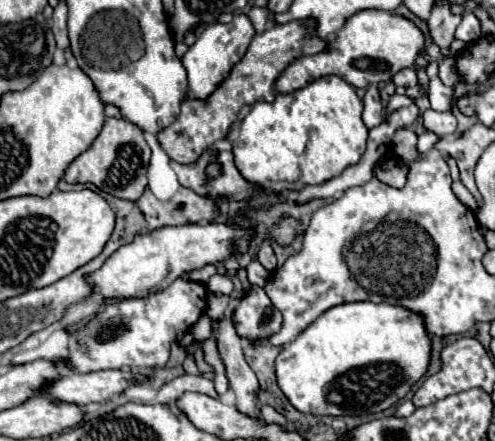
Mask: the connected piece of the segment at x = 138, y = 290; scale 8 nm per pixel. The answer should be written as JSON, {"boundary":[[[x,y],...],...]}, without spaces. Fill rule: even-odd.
{"boundary":[[[189,223],[177,227],[159,227],[147,235],[137,235],[133,243],[121,245],[97,271],[85,275],[93,293],[105,299],[135,299],[169,287],[177,277],[201,269],[209,263],[225,261],[231,253],[245,251],[253,231],[221,223]]]}

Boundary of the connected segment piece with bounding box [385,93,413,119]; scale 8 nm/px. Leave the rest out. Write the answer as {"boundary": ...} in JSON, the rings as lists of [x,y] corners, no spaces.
{"boundary":[[[403,93],[391,95],[391,99],[389,99],[389,103],[387,103],[387,115],[385,115],[385,119],[387,119],[393,111],[397,111],[397,109],[401,109],[401,107],[407,107],[407,105],[411,105],[411,103],[413,103],[413,99],[411,99],[411,97],[405,97]]]}

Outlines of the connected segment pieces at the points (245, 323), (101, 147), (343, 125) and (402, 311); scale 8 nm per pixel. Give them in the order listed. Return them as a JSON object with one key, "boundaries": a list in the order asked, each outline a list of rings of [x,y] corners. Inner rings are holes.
{"boundaries":[[[[251,285],[247,293],[235,303],[231,321],[237,335],[249,341],[265,339],[281,329],[281,313],[267,299],[263,287]]],[[[107,117],[101,133],[93,141],[93,145],[83,151],[73,163],[67,167],[63,179],[67,183],[93,183],[97,189],[111,193],[121,199],[137,201],[147,187],[147,161],[151,157],[151,149],[143,137],[143,131],[129,123],[127,119]]],[[[325,75],[313,79],[305,87],[281,95],[277,93],[273,101],[257,101],[241,121],[239,135],[233,141],[233,155],[237,169],[249,183],[259,183],[265,189],[273,191],[297,191],[303,185],[319,185],[337,177],[345,167],[355,165],[367,143],[367,127],[361,121],[363,103],[357,97],[355,89],[337,75]]],[[[343,303],[327,309],[305,327],[275,359],[277,385],[291,405],[311,415],[369,415],[393,407],[423,377],[429,365],[431,339],[425,333],[423,317],[405,307],[389,303]]]]}

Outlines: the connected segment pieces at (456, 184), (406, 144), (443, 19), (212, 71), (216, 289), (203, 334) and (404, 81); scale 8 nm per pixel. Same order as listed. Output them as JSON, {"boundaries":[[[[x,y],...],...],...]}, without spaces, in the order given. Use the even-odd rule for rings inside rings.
{"boundaries":[[[[453,181],[452,189],[458,199],[469,209],[475,210],[479,207],[477,201],[474,199],[468,189],[461,183],[461,181]]],[[[399,129],[393,139],[393,149],[403,161],[415,161],[419,157],[419,153],[415,151],[415,143],[417,143],[417,135],[413,131]]],[[[441,1],[433,7],[431,17],[427,21],[427,27],[429,27],[431,41],[439,47],[443,57],[451,55],[451,43],[455,39],[455,29],[459,23],[461,23],[461,15],[453,15],[449,11],[447,1]]],[[[235,13],[231,23],[211,23],[199,33],[197,41],[189,47],[189,51],[181,59],[183,67],[187,69],[189,89],[193,91],[195,97],[205,99],[209,93],[213,93],[213,89],[225,79],[225,75],[229,75],[231,67],[241,59],[241,55],[245,55],[253,35],[255,27],[245,13]]],[[[216,274],[208,282],[208,287],[213,293],[230,295],[234,289],[232,279]]],[[[204,313],[197,323],[191,328],[190,333],[195,337],[196,341],[203,341],[212,335],[211,320],[209,316]]],[[[411,67],[401,69],[397,75],[393,75],[393,83],[397,87],[413,87],[413,85],[417,85],[417,73],[415,73],[415,69],[411,69]]]]}

